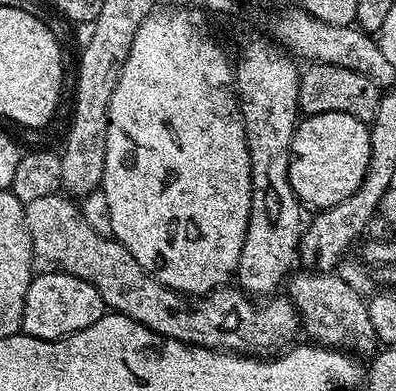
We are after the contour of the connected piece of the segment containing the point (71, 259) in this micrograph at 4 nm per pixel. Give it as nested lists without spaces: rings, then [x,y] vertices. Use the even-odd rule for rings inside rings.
[[[59,192],[25,203],[26,227],[32,244],[35,271],[43,274],[67,274],[76,276],[80,280],[88,280],[88,284],[96,287],[104,304],[113,313],[128,316],[144,324],[149,330],[155,330],[163,338],[187,342],[189,346],[203,346],[209,350],[224,350],[255,358],[270,358],[281,355],[287,347],[299,341],[302,320],[298,317],[298,310],[289,297],[270,296],[259,301],[262,303],[257,306],[254,303],[257,301],[245,290],[227,284],[211,290],[209,294],[195,297],[191,301],[187,295],[160,284],[160,280],[156,280],[154,275],[148,273],[138,263],[136,256],[132,256],[132,252],[128,252],[128,248],[124,248],[124,244],[120,244],[117,238],[95,232],[89,226],[88,220],[84,220],[81,209],[75,203],[73,206],[69,201],[73,202],[65,193]]]

